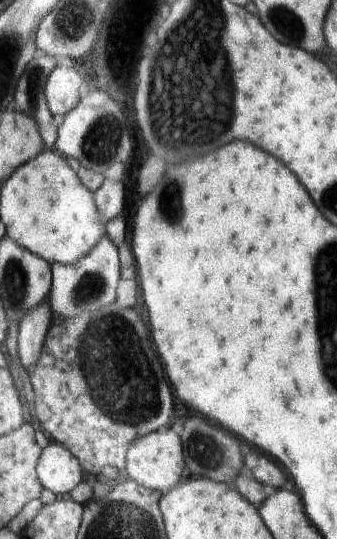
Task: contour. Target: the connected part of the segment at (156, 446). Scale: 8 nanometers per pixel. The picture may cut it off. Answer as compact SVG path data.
M162 429L146 437L140 437L138 441L132 443L129 457L125 467L129 477L147 488L158 489L160 493L176 489L180 483L188 479L183 441L178 437L178 433L174 433L174 429L170 431Z

